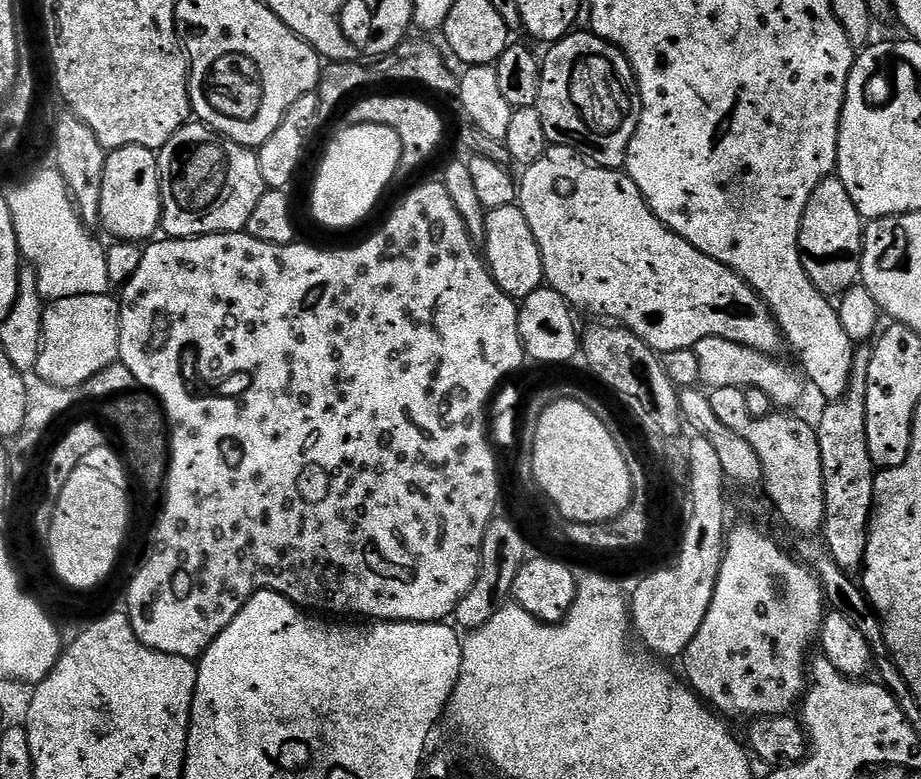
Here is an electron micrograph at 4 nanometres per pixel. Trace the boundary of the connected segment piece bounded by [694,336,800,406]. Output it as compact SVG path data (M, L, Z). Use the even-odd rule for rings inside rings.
M711 336L702 338L695 346L698 354L698 370L700 371L700 384L709 389L714 388L738 388L747 390L758 388L765 391L772 399L773 405L780 406L783 400L796 396L800 392L800 384L796 376L783 364L776 360L775 355L759 352L750 346L742 346L738 342L730 342L726 338Z

